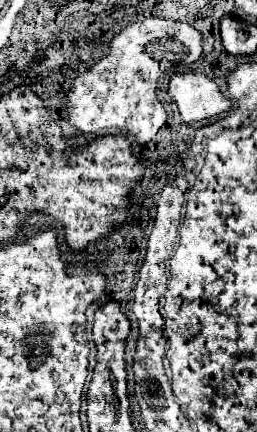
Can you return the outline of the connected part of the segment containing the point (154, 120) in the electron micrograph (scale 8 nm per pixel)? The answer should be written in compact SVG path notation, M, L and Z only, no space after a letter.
M149 17L129 25L111 41L109 53L89 73L75 79L67 93L69 123L77 133L101 133L115 127L137 135L139 143L149 143L167 119L155 95L157 79L173 63L193 63L199 55L203 55L203 33L187 23Z

